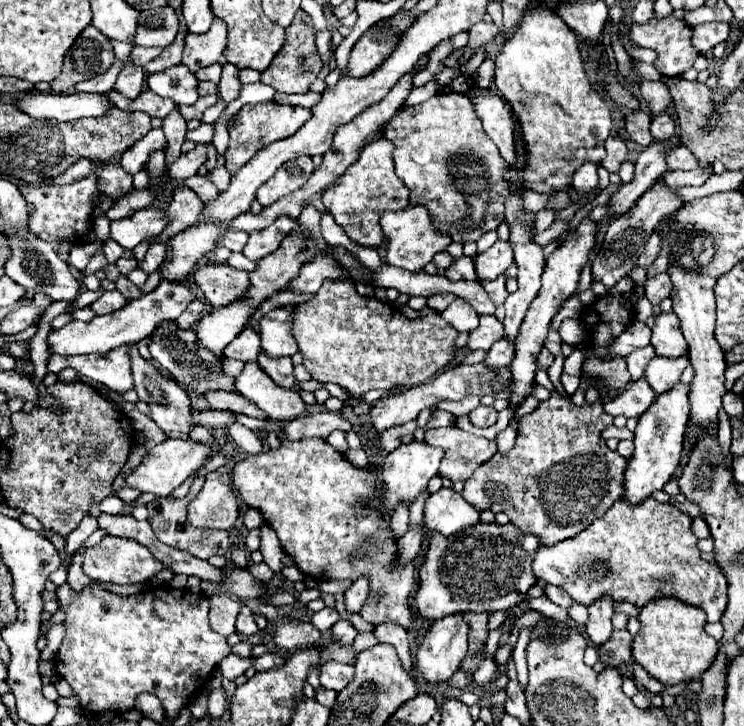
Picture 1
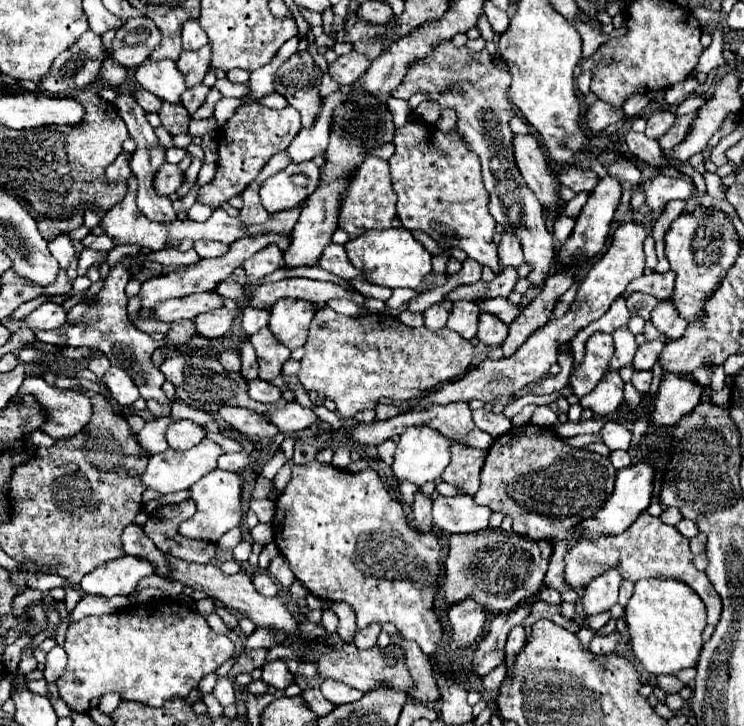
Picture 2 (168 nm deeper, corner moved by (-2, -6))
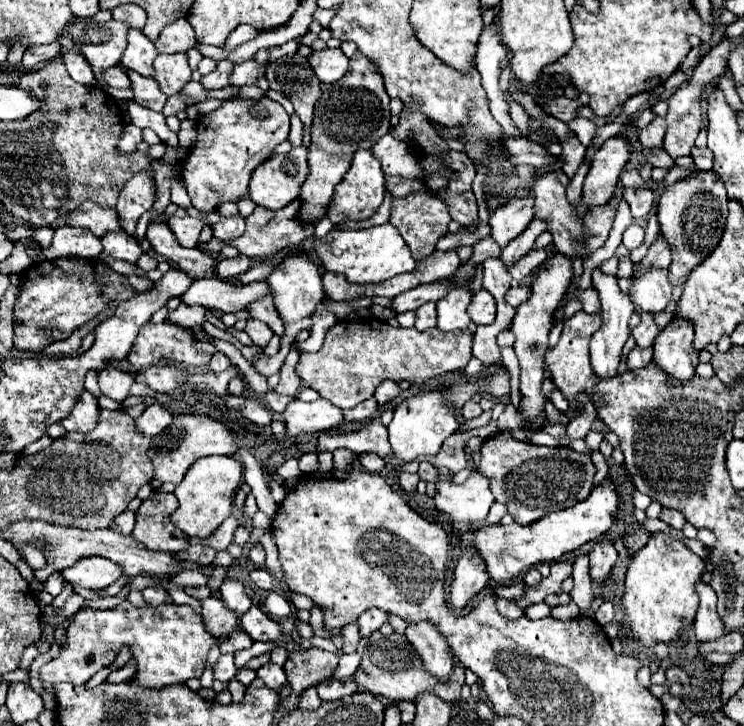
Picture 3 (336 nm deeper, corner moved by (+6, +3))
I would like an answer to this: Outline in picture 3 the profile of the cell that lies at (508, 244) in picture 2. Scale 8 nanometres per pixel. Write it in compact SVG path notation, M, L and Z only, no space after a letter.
M528 191L526 197L512 199L490 217L492 237L500 247L506 247L514 237L518 237L528 223L534 219L534 193Z

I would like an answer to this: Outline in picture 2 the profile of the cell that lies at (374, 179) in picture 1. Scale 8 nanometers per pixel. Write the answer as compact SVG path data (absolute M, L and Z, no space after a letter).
M366 156L362 166L356 170L354 178L350 180L350 186L344 194L344 200L338 212L338 226L346 230L350 238L358 238L372 228L376 230L390 228L394 218L396 218L396 198L394 198L394 190L390 182L388 162L378 156Z

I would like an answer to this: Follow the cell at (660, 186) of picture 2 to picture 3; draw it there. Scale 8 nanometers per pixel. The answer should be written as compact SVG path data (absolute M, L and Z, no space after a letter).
M624 189L624 199L630 205L634 219L644 219L652 210L655 197L648 189Z

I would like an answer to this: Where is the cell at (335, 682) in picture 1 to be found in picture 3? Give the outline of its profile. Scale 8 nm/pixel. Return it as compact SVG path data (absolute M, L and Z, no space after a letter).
M330 679L330 681L324 681L318 685L318 695L322 701L338 701L356 691L358 691L358 685L352 679L346 679L346 681Z

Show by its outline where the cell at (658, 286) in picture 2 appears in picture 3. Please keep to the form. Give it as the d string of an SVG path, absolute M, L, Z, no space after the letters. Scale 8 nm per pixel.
M662 235L656 237L656 241L650 245L646 257L636 265L640 271L648 269L648 267L658 267L658 269L666 269L670 267L670 245L666 245L666 241L662 241Z

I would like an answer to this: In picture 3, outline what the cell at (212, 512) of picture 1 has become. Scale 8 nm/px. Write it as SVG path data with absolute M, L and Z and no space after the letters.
M204 457L198 459L186 473L184 481L176 487L174 495L178 499L178 509L170 515L170 521L188 537L210 537L216 527L230 517L234 491L242 483L242 463L234 457Z

